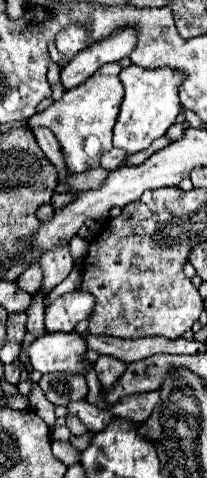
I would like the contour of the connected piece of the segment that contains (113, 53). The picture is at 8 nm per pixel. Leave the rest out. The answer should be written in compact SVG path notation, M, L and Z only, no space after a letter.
M131 28L115 30L103 42L97 42L97 44L85 48L83 52L79 52L79 56L75 56L75 60L71 60L61 70L61 86L65 90L71 90L75 86L83 84L103 64L119 62L121 58L129 56L129 52L135 48L135 44L137 44L137 36Z

